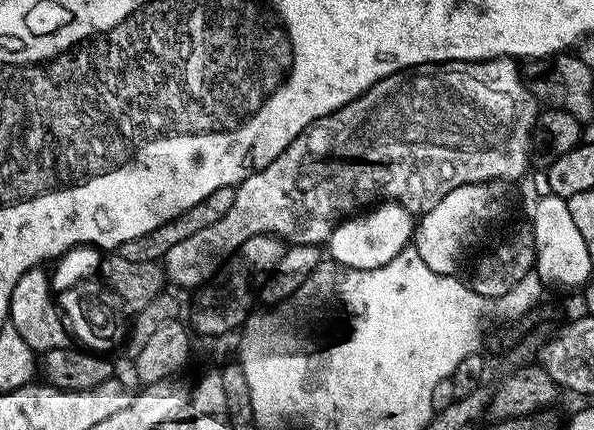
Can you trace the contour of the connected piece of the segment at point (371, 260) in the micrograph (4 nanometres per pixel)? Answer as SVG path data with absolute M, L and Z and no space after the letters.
M387 200L347 218L334 229L328 243L329 261L348 270L380 268L396 257L405 246L411 245L415 229L415 215L401 202Z

